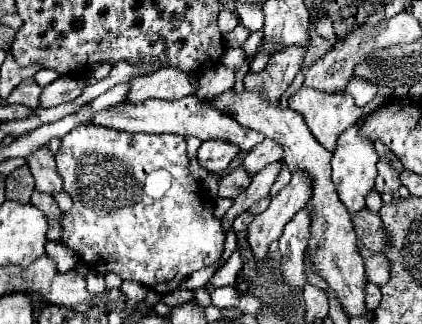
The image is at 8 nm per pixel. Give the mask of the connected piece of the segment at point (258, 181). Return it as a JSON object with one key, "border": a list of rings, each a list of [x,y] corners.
{"border":[[[275,161],[275,163],[267,165],[265,169],[261,169],[261,171],[253,177],[251,185],[235,199],[235,203],[231,205],[231,209],[225,213],[225,217],[223,217],[223,221],[221,221],[223,227],[225,227],[225,231],[231,227],[231,221],[235,219],[235,215],[247,211],[253,203],[257,203],[259,199],[267,197],[271,185],[275,183],[275,179],[277,179],[279,173],[281,173],[281,167],[283,167],[283,161]]]}

